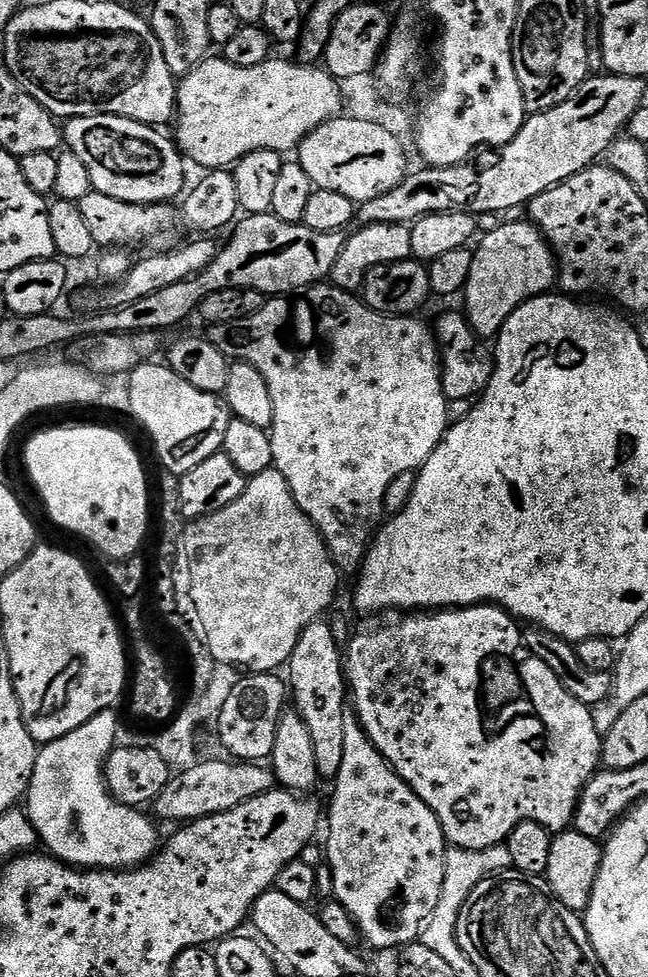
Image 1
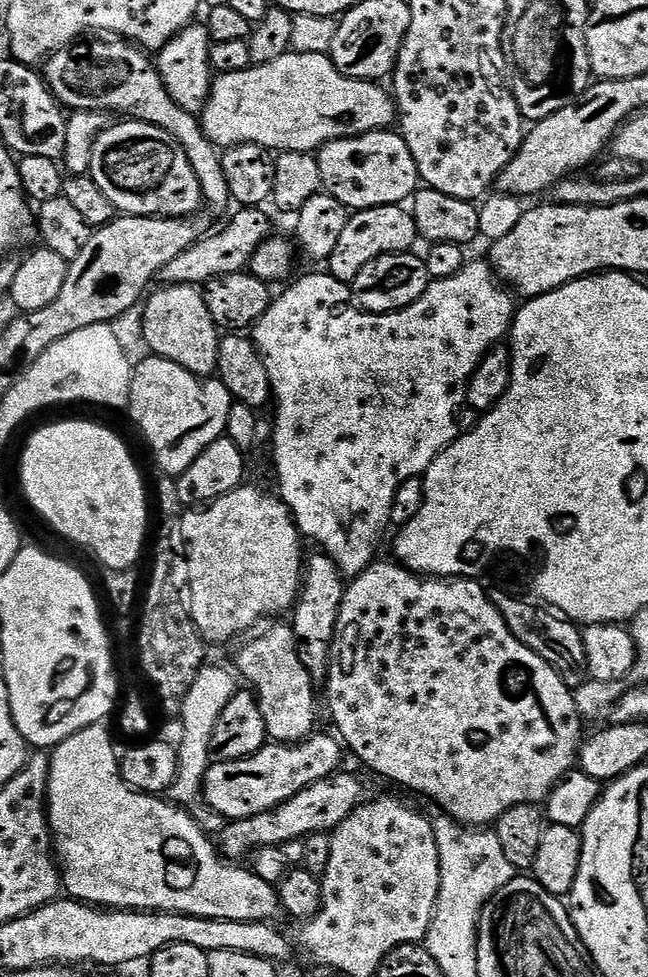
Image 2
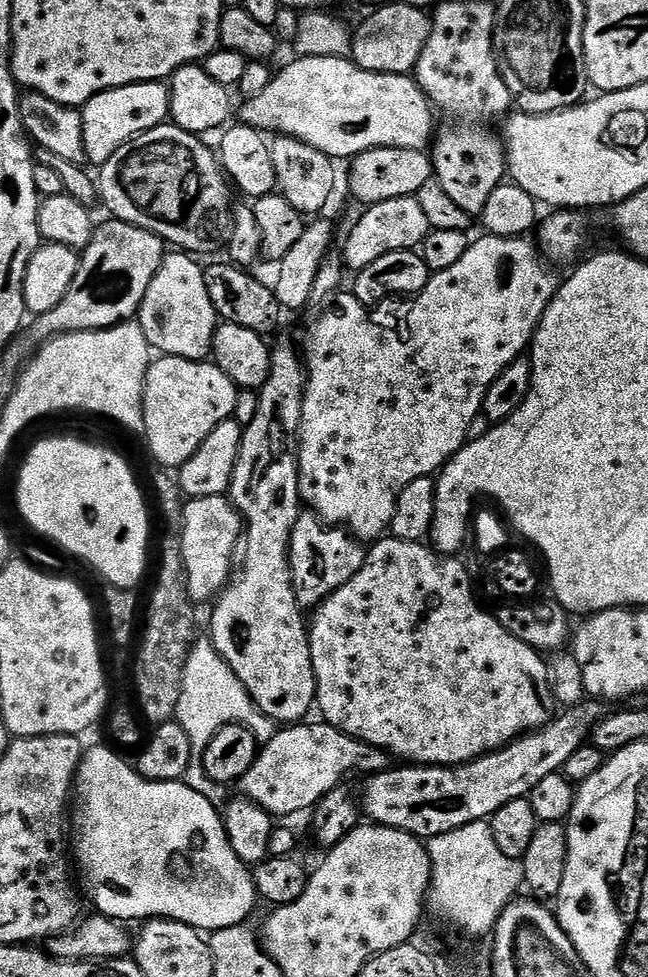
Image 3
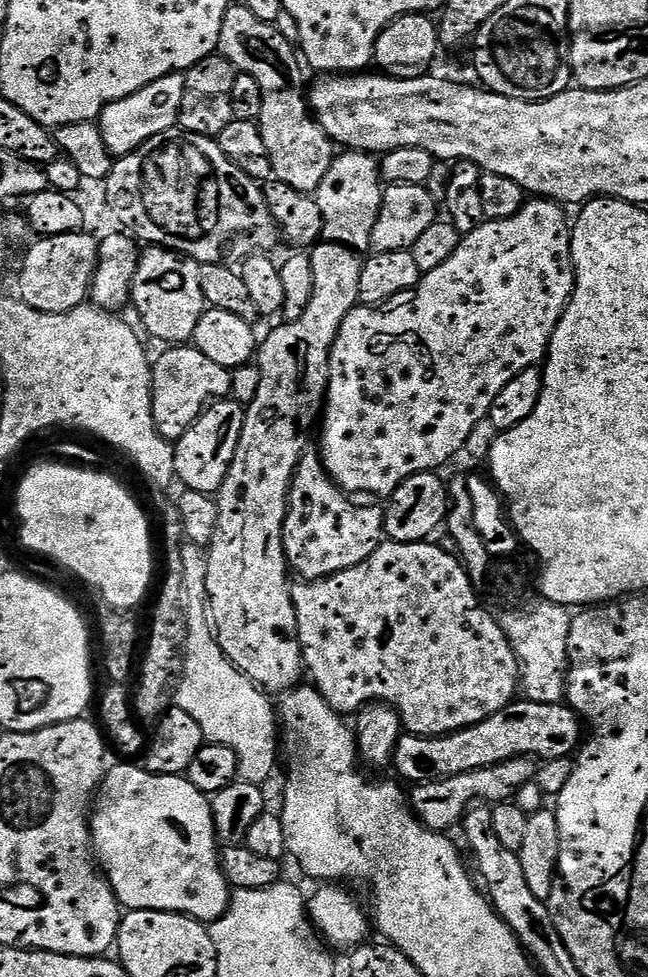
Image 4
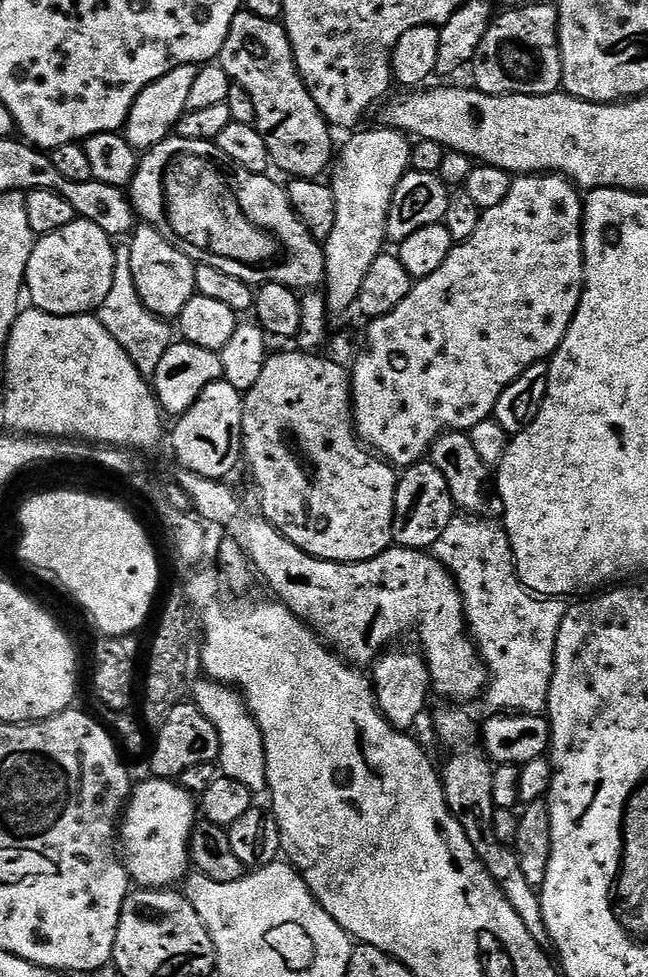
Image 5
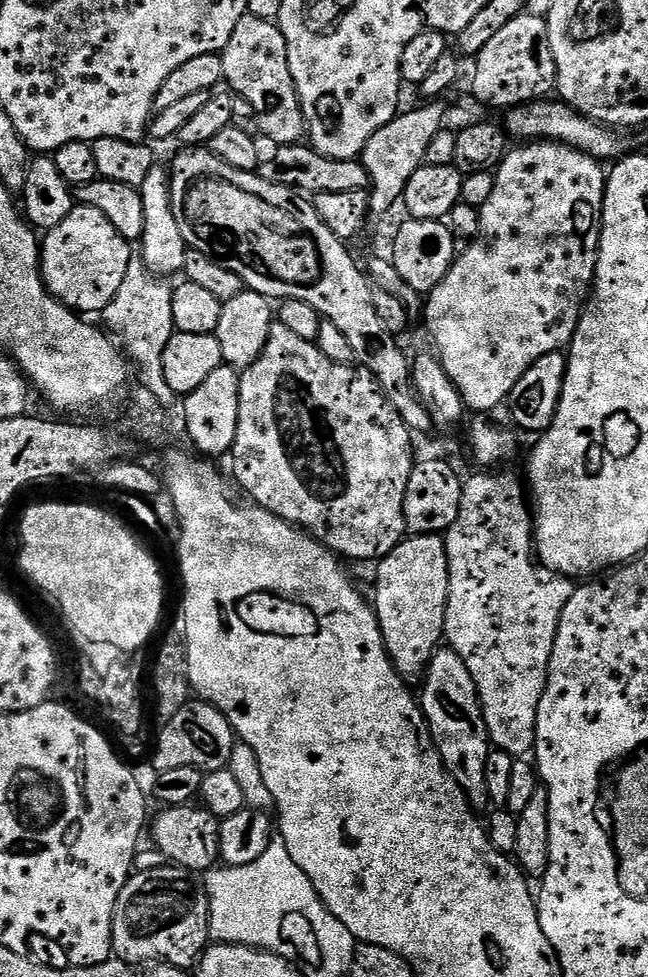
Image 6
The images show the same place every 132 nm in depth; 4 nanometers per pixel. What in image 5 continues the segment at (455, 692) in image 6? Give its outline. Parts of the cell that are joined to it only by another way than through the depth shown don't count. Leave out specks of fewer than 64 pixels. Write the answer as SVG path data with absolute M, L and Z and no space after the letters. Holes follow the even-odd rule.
M444 706L432 716L432 724L436 727L436 732L440 735L440 740L453 752L453 756L442 764L442 779L444 782L444 797L448 803L448 808L458 818L458 826L466 830L466 838L470 838L470 846L474 846L474 854L486 866L490 878L502 890L506 902L514 906L518 918L522 918L526 930L541 946L549 943L548 931L542 918L542 906L540 905L540 894L537 889L526 882L526 877L522 874L522 866L518 866L518 858L515 851L509 845L498 842L494 838L494 818L492 817L497 810L496 803L492 795L494 788L492 786L493 765L487 756L479 747L472 745L472 739L477 739L476 728L472 725L472 720L463 712L460 706Z

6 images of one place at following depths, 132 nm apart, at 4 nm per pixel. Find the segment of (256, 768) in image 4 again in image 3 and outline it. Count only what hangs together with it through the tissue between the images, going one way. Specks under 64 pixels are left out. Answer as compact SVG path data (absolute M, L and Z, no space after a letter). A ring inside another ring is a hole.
M208 638L197 639L192 645L184 667L182 690L178 694L178 710L174 720L182 726L182 730L186 730L186 738L190 738L192 755L196 758L203 757L206 746L210 746L210 738L214 738L214 734L218 734L222 726L246 726L260 742L269 740L278 731L276 721L260 712L250 698L246 686L242 686L238 674L230 670L228 663L220 657L218 650Z

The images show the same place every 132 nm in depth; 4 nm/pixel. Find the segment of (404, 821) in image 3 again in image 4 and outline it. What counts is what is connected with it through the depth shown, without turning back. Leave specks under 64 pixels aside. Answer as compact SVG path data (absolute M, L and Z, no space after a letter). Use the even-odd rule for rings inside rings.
M519 756L496 764L492 768L483 768L445 780L418 784L410 792L412 810L430 830L447 833L448 828L454 827L455 824L457 827L463 821L464 813L477 801L487 802L492 806L511 801L522 786L533 783L536 769L537 765L529 757Z

